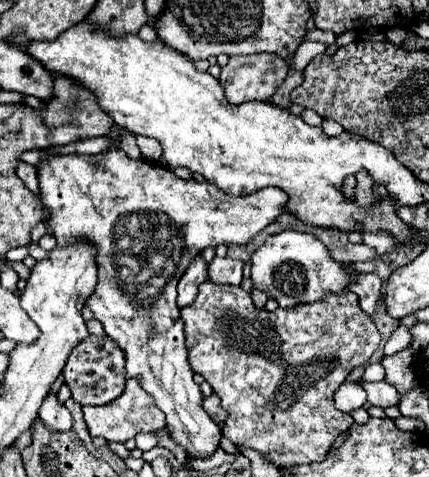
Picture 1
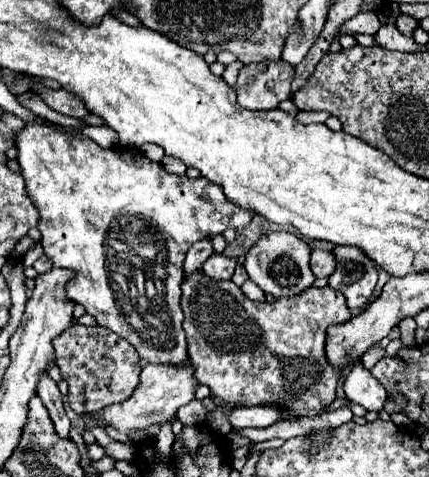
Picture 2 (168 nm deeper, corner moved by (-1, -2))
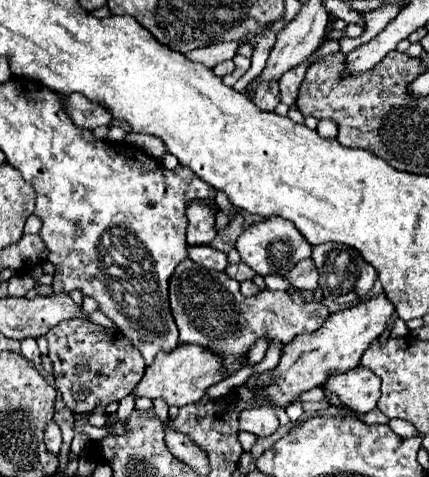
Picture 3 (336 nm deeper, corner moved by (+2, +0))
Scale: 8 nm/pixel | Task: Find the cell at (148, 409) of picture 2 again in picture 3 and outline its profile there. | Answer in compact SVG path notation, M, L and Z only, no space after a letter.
M178 344L172 352L158 352L156 360L152 366L146 368L144 378L140 380L140 384L136 386L134 394L136 396L148 396L148 398L164 398L168 402L168 406L186 406L186 404L194 404L198 402L206 390L214 384L218 384L220 380L224 380L226 376L230 376L232 372L244 368L248 364L248 358L238 358L234 360L234 364L226 366L224 360L198 344Z

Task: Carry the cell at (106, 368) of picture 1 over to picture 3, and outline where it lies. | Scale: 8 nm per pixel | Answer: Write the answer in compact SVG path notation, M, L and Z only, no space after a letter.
M64 320L46 336L48 356L52 360L56 388L60 390L64 404L76 412L92 412L98 406L118 402L128 396L142 380L146 362L140 350L118 330L102 328L90 320Z

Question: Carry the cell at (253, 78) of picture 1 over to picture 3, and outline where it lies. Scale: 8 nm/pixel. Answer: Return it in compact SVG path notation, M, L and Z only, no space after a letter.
M278 82L260 84L260 88L256 88L256 96L252 98L252 102L254 102L260 110L272 112L272 110L280 104L280 88L278 88Z

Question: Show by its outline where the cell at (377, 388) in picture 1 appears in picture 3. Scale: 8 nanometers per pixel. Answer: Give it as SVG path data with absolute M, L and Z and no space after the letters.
M366 368L332 372L324 382L324 390L336 394L348 408L364 414L376 408L376 400L380 396L380 378Z

